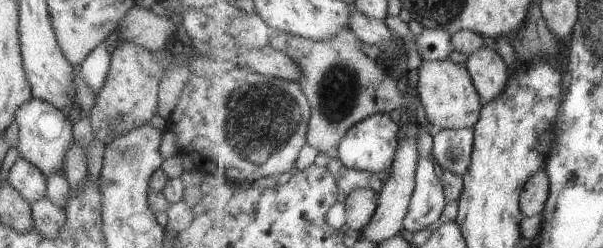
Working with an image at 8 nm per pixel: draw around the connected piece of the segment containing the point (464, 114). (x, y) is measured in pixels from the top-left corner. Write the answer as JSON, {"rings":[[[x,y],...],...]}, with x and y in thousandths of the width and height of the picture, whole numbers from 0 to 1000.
{"rings":[[[700,242],[693,274],[695,319],[690,347],[695,395],[711,496],[736,516],[786,516],[798,476],[803,399],[779,302],[773,258],[750,246]]]}

